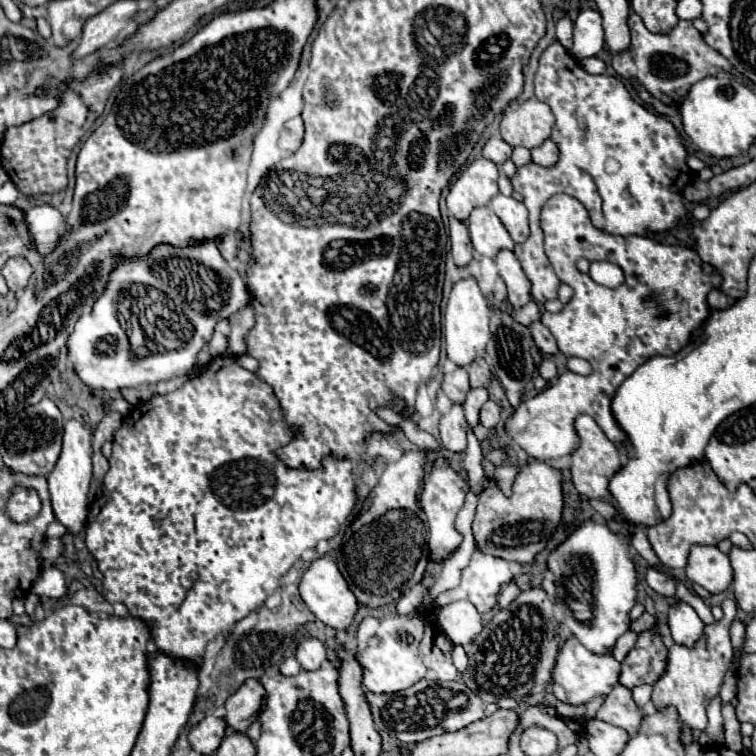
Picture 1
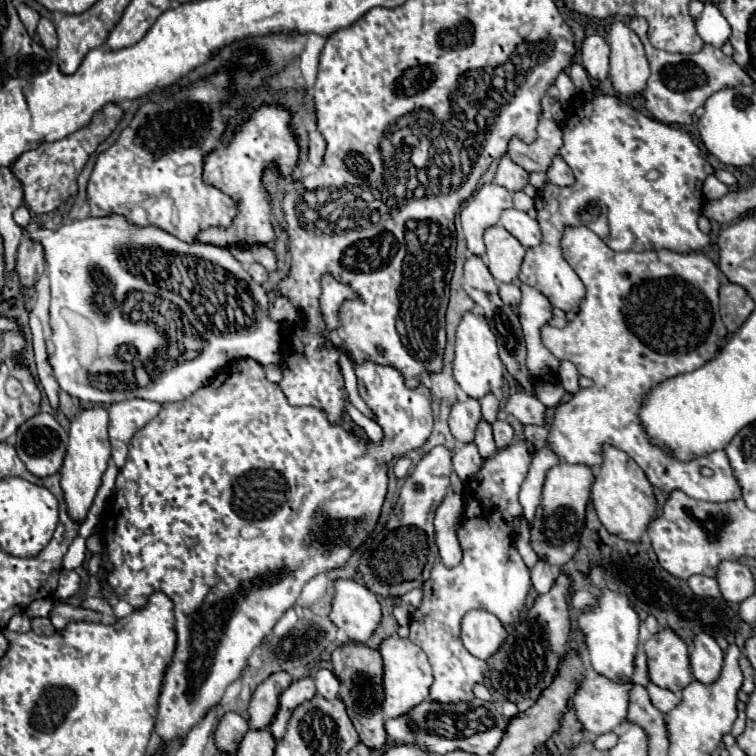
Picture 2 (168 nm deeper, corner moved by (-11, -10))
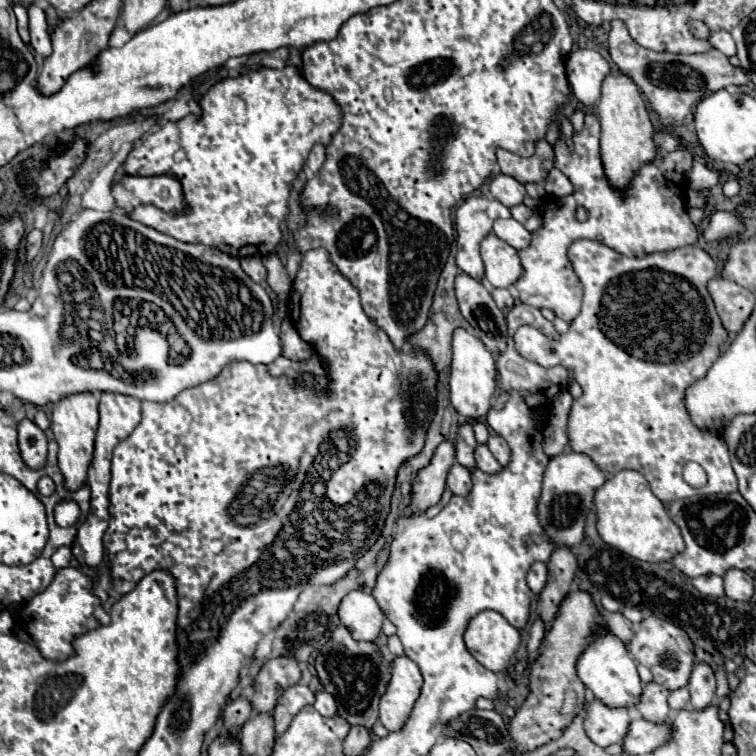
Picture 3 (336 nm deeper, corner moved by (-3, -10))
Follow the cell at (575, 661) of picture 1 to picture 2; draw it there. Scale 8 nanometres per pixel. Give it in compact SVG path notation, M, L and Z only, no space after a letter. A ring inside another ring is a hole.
M590 672L578 686L578 692L572 700L572 706L576 710L578 720L582 722L582 726L600 736L600 734L608 734L614 732L620 724L626 722L626 712L628 712L628 692L632 690L632 684L618 684L612 682L596 672Z

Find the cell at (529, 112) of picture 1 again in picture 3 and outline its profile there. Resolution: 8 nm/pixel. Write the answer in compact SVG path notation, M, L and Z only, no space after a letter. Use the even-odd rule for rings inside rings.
M546 140L536 142L536 152L530 158L516 156L508 150L498 150L500 170L518 182L544 182L550 168L554 166L554 148Z

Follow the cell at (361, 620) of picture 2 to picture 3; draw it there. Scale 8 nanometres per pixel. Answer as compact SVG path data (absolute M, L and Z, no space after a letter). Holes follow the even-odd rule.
M352 590L342 598L338 606L338 618L342 626L350 630L354 640L376 640L382 630L384 612L380 612L372 594Z

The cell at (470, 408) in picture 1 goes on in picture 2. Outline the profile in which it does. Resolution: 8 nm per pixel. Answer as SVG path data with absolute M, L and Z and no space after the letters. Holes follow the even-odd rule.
M482 420L478 424L478 428L476 428L476 440L474 442L476 442L478 452L480 452L482 458L492 458L498 452L496 444L494 444L494 438L492 438L492 426L486 420Z

